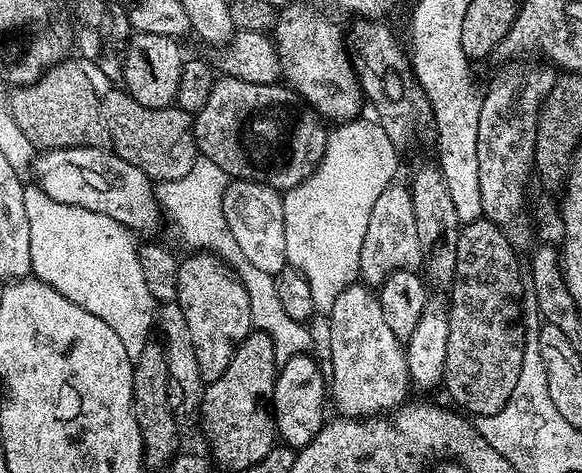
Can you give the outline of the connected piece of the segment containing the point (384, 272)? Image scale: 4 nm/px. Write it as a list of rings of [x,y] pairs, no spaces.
[[[401,182],[389,184],[384,194],[380,194],[380,198],[376,198],[375,204],[372,205],[372,214],[368,214],[368,231],[364,233],[364,246],[360,246],[358,274],[361,283],[367,286],[380,286],[394,272],[399,272],[402,268],[409,272],[418,272],[423,264],[420,238],[416,238],[416,214],[412,210],[409,187]]]

